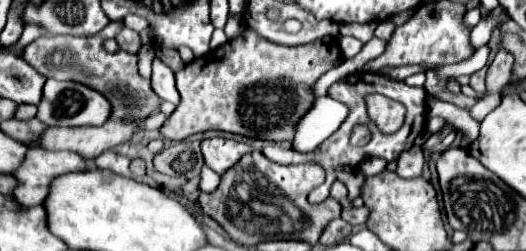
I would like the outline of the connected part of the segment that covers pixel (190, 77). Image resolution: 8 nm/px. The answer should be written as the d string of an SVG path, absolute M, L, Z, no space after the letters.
M247 27L237 39L227 41L225 45L217 47L205 57L193 59L191 63L187 63L183 69L175 73L177 91L181 93L181 103L171 113L171 117L163 123L161 133L167 139L181 141L193 133L219 129L219 131L253 137L253 139L293 141L297 123L315 103L313 87L317 79L329 69L333 69L337 59L339 59L339 49L327 47L325 41L313 41L309 45L299 45L299 47L285 47L253 35L253 31L249 31Z

